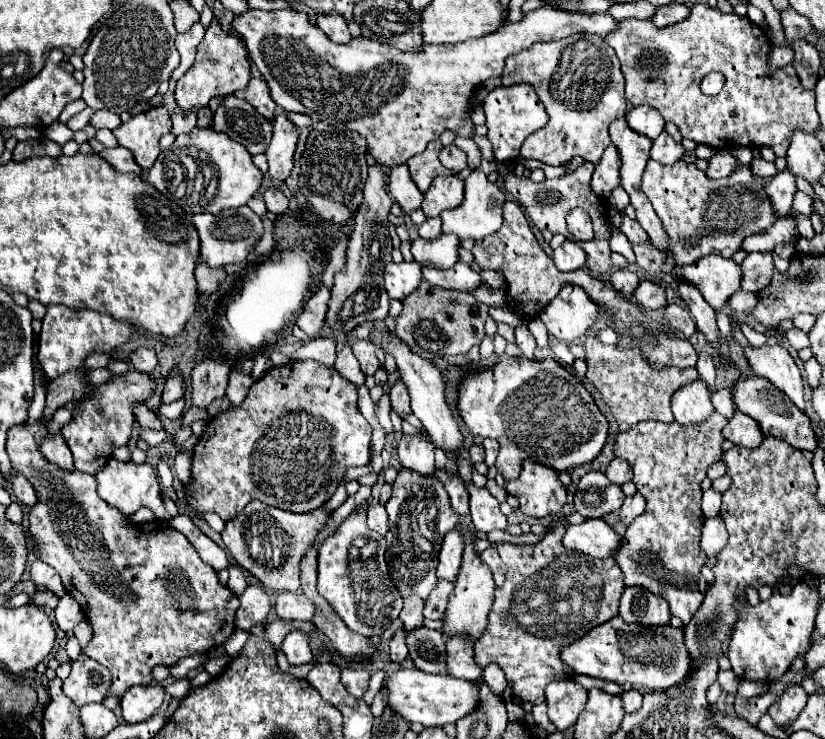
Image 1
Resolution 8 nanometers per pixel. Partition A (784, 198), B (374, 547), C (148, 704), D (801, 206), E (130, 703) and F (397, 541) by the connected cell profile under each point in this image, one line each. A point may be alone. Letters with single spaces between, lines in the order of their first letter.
A
B
C E
D
F

